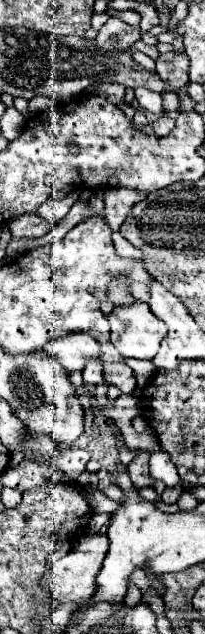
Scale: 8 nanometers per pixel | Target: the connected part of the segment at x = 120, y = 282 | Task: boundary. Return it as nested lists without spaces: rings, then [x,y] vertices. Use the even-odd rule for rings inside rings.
[[[124,274],[114,276],[114,278],[110,280],[110,284],[108,284],[108,300],[110,300],[114,306],[130,306],[130,304],[136,302],[134,296],[130,294],[128,284],[124,282],[124,278],[126,278]]]

